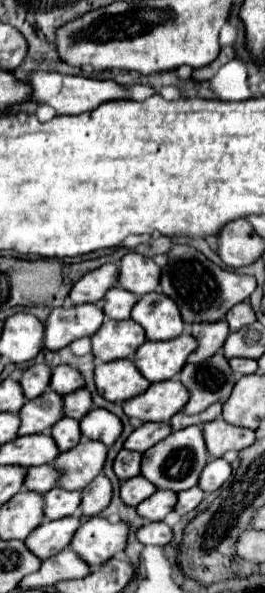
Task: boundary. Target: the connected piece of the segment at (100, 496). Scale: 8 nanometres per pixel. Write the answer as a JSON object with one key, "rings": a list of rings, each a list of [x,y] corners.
{"rings":[[[97,475],[93,483],[89,483],[83,491],[83,501],[81,501],[81,513],[83,515],[99,515],[109,503],[113,495],[113,485],[107,479],[107,475]]]}

